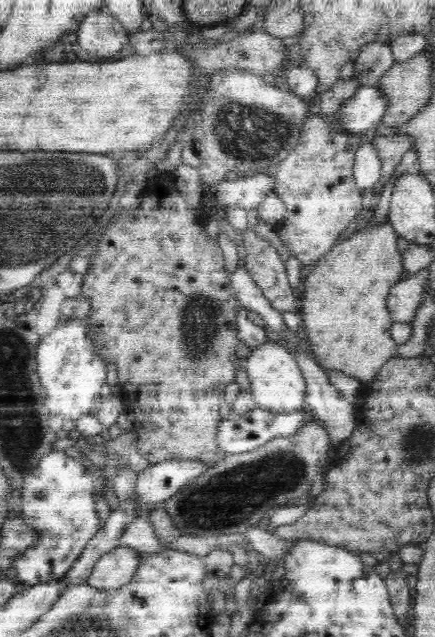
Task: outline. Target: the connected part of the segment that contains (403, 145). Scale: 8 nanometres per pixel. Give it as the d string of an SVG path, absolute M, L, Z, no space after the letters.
M371 132L367 139L377 149L382 163L381 181L379 181L379 187L381 187L393 176L393 171L401 163L403 155L411 147L414 147L413 138L407 133L397 133L393 136L377 136L374 132Z

